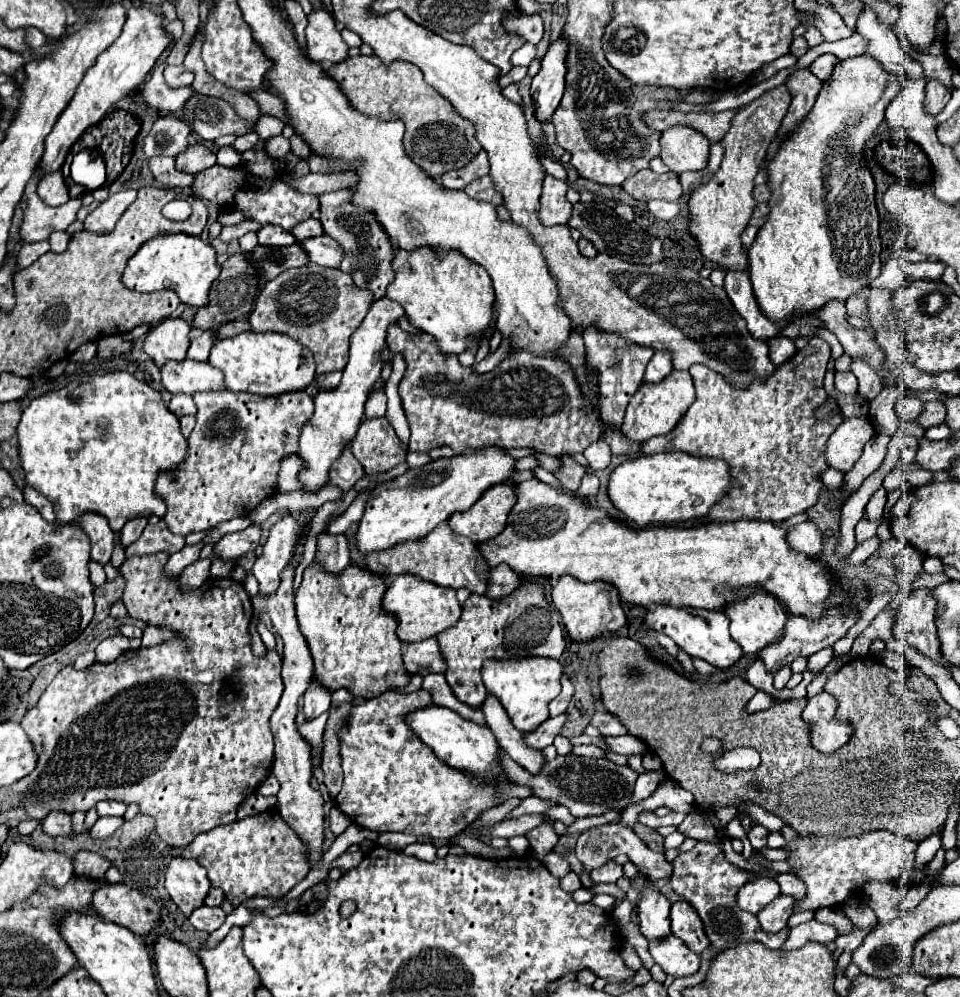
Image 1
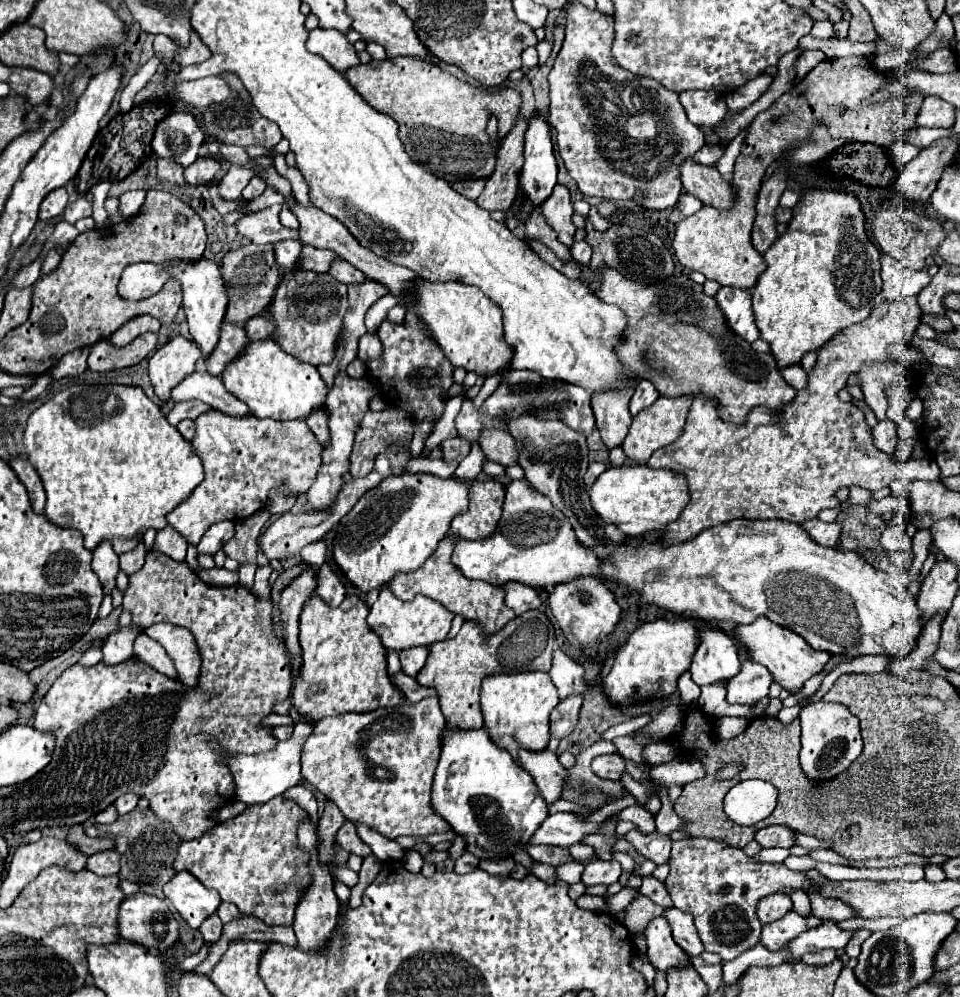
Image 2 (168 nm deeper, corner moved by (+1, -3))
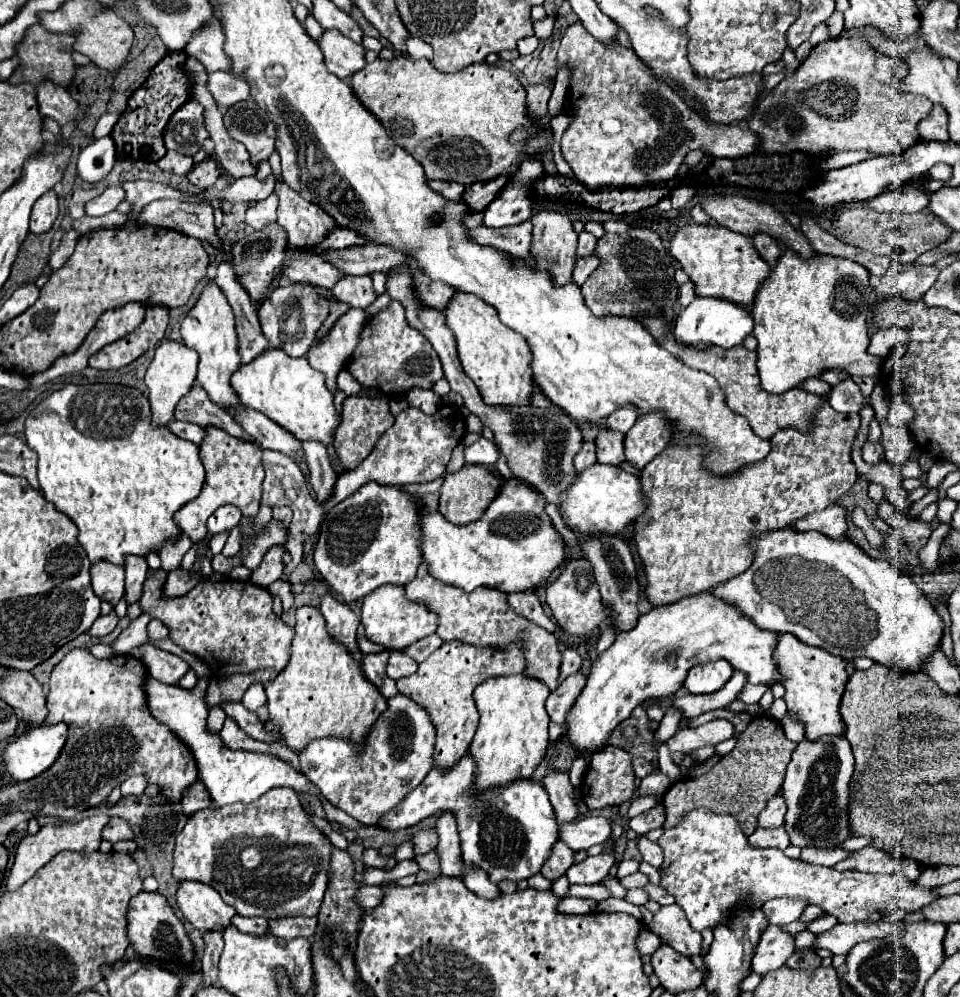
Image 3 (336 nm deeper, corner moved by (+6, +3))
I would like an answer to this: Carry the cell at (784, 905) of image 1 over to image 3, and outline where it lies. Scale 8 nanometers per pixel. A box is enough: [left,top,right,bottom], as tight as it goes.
[752,926,794,976]

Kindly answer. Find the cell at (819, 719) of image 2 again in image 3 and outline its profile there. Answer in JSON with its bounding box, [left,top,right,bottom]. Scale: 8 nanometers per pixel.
[782,736,854,848]

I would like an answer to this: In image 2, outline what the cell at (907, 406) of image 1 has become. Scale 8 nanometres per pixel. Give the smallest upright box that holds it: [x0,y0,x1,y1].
[873,420,897,454]

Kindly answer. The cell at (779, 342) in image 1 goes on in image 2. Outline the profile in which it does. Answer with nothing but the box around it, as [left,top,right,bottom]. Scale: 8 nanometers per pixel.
[781,364,807,390]

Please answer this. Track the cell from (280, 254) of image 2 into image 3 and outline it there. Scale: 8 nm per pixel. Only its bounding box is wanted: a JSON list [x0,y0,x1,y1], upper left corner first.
[282,246,346,290]

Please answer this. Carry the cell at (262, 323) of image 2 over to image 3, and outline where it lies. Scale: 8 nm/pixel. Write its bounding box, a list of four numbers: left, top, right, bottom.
[258,282,330,356]

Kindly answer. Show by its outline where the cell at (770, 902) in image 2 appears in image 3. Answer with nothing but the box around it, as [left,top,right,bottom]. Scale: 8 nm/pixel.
[762,898,808,926]

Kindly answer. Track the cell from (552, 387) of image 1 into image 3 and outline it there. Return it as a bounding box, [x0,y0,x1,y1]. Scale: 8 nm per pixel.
[346,300,442,396]

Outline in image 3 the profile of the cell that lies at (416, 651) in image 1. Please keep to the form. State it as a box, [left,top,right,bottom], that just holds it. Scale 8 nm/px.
[386,650,418,680]

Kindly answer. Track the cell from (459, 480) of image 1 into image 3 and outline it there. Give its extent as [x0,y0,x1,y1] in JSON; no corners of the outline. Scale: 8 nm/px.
[314,482,422,602]

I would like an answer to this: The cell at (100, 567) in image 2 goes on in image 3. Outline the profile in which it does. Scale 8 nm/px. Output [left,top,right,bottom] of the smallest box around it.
[90,564,124,606]

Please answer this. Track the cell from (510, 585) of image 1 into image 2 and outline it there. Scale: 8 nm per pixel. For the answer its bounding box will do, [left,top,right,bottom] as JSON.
[503,582,541,614]

